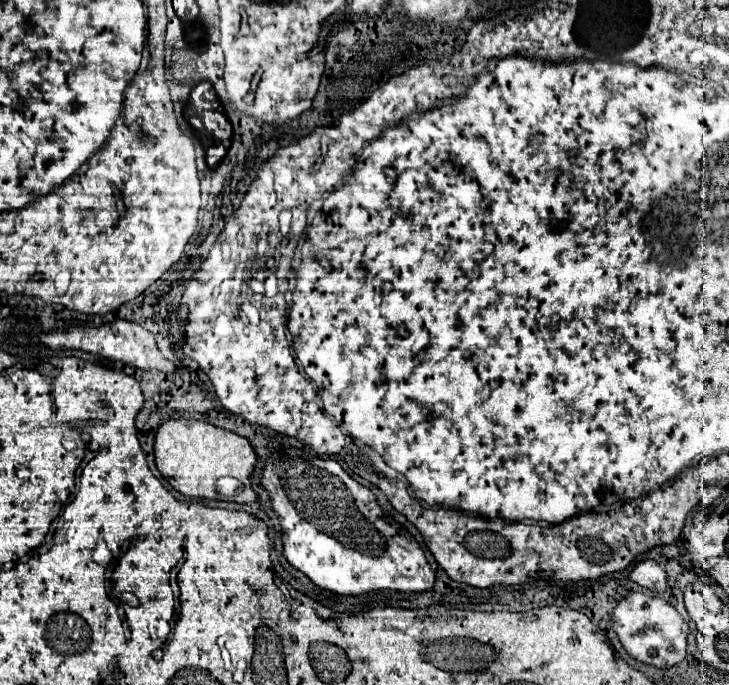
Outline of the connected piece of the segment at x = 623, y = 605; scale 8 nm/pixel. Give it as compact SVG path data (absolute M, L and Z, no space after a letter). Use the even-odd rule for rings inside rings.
M630 593L616 605L614 631L620 643L624 645L624 649L642 663L664 669L664 667L680 663L686 655L688 625L668 601L648 593Z

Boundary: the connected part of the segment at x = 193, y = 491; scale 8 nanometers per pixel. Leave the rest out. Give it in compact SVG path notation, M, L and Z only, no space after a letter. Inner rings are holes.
M170 419L160 425L154 443L156 467L162 477L182 495L196 499L220 499L216 481L220 477L234 477L244 485L244 491L234 495L232 501L250 503L256 501L256 491L252 487L252 471L256 467L258 455L252 443L232 431L214 427L206 421L190 419Z

